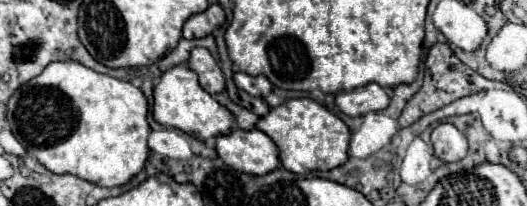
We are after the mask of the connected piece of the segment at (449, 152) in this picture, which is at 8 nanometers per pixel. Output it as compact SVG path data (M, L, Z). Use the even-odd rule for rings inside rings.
M442 122L432 130L432 144L434 144L434 154L442 162L462 160L468 152L466 136L454 124L448 122Z

